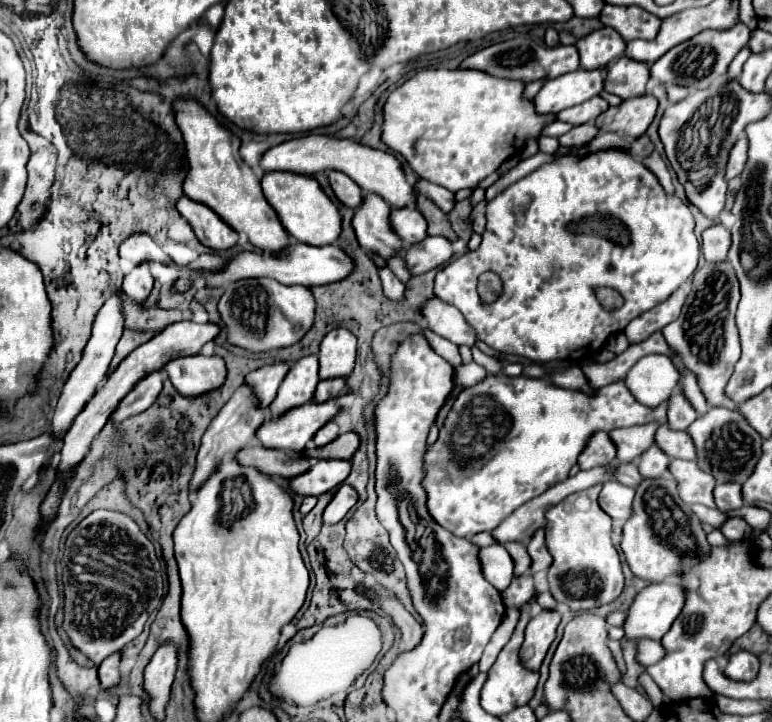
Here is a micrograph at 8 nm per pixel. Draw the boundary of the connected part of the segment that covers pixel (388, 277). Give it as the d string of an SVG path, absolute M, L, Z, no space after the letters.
M379 267L379 277L381 277L381 283L383 283L385 295L395 299L395 301L401 301L401 297L403 297L403 283L393 275L393 271L389 267Z

